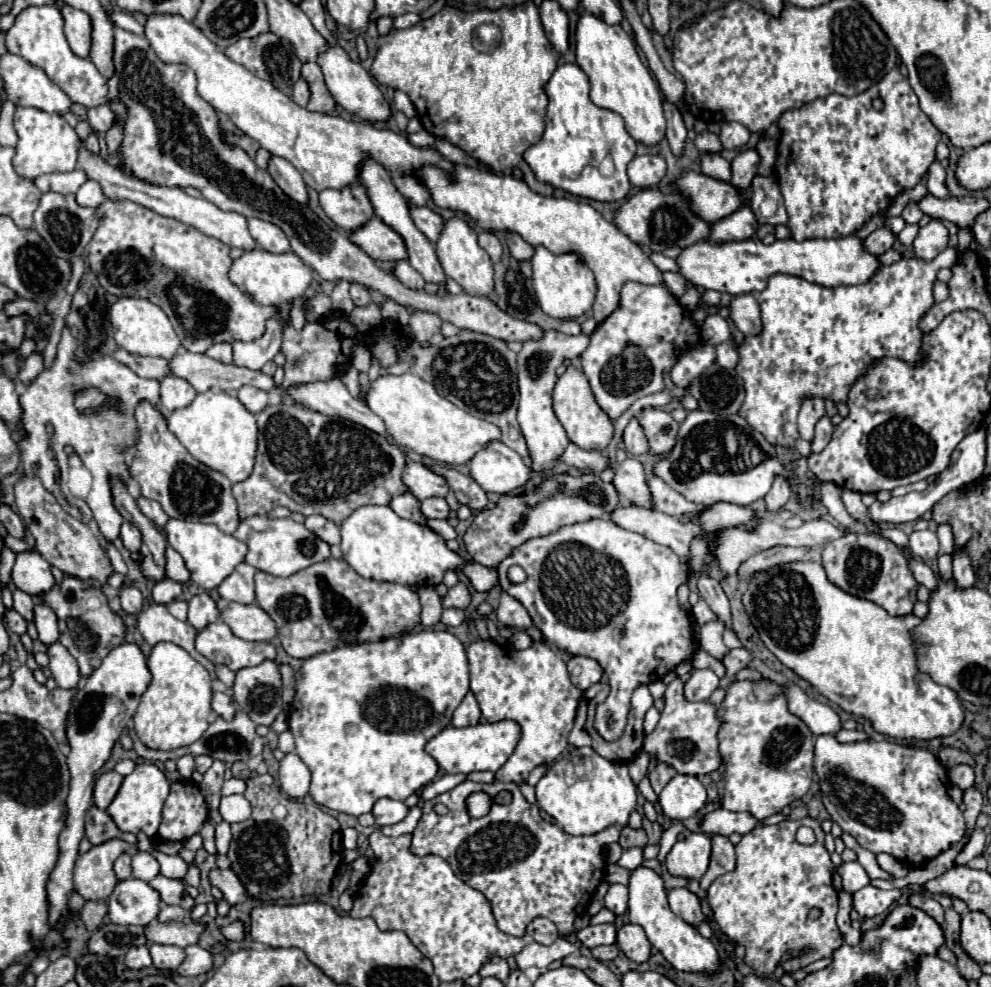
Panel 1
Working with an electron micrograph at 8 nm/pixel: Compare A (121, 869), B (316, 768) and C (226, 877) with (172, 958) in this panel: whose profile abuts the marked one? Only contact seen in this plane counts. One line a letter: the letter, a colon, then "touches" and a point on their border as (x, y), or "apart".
A: apart
B: apart
C: apart

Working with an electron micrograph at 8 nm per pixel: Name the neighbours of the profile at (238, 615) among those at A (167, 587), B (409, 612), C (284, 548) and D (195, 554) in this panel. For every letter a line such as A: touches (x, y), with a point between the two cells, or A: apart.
A: apart
B: touches (269, 617)
C: apart
D: apart

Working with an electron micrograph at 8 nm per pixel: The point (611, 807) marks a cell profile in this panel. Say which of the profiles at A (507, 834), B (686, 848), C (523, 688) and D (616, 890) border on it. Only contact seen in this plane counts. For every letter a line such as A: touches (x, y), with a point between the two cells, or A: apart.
A: touches (579, 835)
B: apart
C: touches (556, 759)
D: apart

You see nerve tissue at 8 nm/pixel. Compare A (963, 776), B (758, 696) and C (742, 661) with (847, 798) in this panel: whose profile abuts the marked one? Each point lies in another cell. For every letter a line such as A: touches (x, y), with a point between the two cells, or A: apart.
A: touches (948, 778)
B: touches (812, 756)
C: apart

